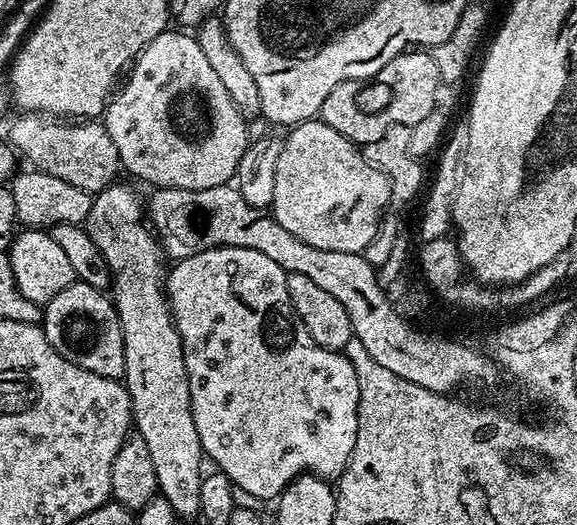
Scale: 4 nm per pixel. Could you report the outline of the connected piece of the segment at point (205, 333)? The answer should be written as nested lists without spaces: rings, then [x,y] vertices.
[[[239,247],[208,249],[204,253],[177,260],[173,266],[169,268],[164,280],[166,302],[170,304],[170,315],[180,333],[184,349],[184,369],[188,369],[188,389],[192,397],[192,421],[196,421],[196,433],[200,433],[200,445],[205,458],[209,462],[211,459],[213,466],[223,471],[235,487],[244,489],[244,493],[252,493],[252,497],[263,501],[277,500],[297,475],[309,473],[319,479],[337,480],[346,470],[350,454],[356,445],[360,385],[356,381],[356,369],[352,369],[352,361],[348,361],[346,354],[316,345],[316,341],[312,341],[312,333],[304,329],[304,321],[300,321],[300,317],[295,313],[286,292],[286,271],[280,269],[280,265],[276,265],[276,261],[270,260],[264,253]]]

